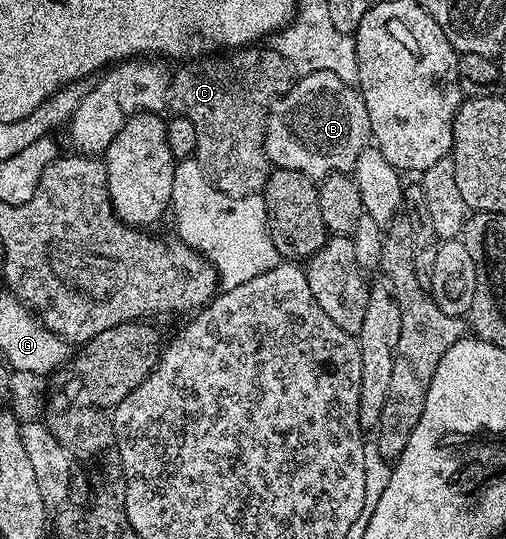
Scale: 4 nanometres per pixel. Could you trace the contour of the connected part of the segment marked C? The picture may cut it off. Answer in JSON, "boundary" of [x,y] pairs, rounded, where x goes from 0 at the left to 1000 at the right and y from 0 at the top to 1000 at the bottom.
{"boundary":[[[482,87],[447,102],[379,111],[344,130],[338,156],[330,161],[330,202],[340,212],[374,221],[374,228],[381,228],[381,243],[389,243],[389,273],[381,291],[401,308],[429,356],[464,367],[518,360],[528,327],[540,312],[520,276],[528,213],[545,186],[567,173],[579,156],[579,130],[569,113],[540,87],[512,89],[520,87]]]}

